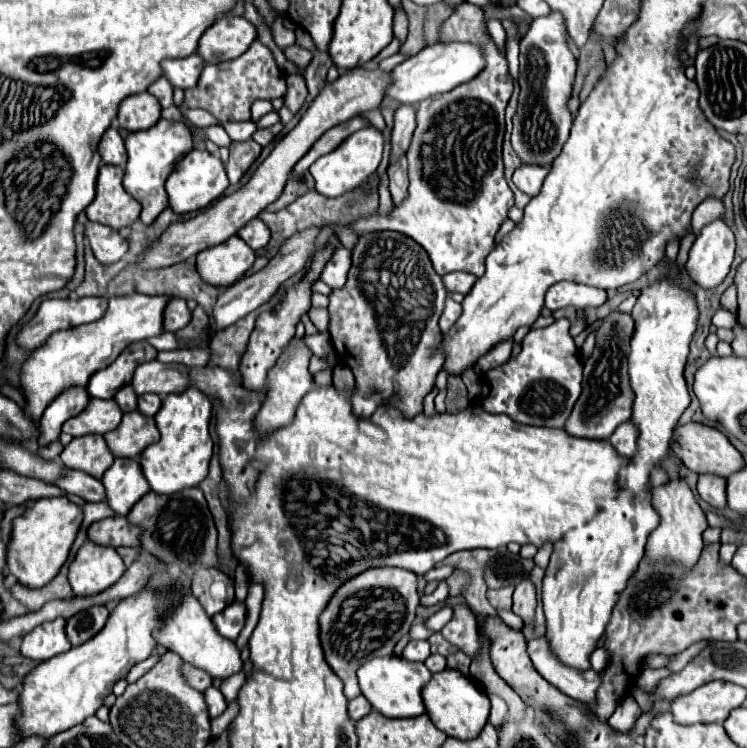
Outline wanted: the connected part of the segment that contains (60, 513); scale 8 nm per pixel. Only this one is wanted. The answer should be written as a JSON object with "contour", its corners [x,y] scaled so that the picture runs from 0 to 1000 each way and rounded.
{"contour":[[[55,666],[17,695],[15,719],[9,727],[9,759],[25,781],[36,786],[58,786],[76,770],[92,743],[92,733],[103,717],[111,687],[108,679],[82,666]]]}

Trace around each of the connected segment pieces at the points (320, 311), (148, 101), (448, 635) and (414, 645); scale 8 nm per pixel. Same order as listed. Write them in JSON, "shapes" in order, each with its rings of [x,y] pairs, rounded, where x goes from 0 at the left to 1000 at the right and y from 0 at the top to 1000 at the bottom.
{"shapes":[[[[416,412],[414,425],[427,444],[432,444],[432,447],[440,444],[440,417],[438,417],[438,412]]],[[[199,123],[178,126],[159,142],[159,166],[173,176],[197,174],[216,158],[216,142]]],[[[625,807],[606,810],[606,826],[590,842],[590,848],[596,856],[609,861],[614,869],[628,874],[631,880],[636,880],[636,874],[644,866],[641,850],[639,850],[639,829]]],[[[550,856],[542,869],[539,869],[539,880],[550,882],[550,885],[569,885],[574,880],[574,858],[572,856]]]]}

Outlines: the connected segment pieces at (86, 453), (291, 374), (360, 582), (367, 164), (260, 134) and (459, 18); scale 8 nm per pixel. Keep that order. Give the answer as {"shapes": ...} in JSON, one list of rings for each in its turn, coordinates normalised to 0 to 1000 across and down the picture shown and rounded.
{"shapes":[[[[116,580],[98,586],[92,596],[82,604],[82,618],[90,626],[111,628],[127,639],[135,639],[141,628],[151,620],[151,607],[146,604],[135,580]]],[[[395,452],[395,457],[384,463],[384,468],[371,481],[371,487],[363,492],[363,497],[357,503],[357,521],[360,524],[357,524],[357,532],[352,537],[352,545],[347,548],[347,553],[341,559],[341,578],[344,580],[347,578],[352,578],[352,580],[363,578],[363,575],[376,572],[376,570],[382,570],[382,567],[387,567],[392,561],[398,540],[408,529],[408,524],[416,521],[416,513],[419,513],[419,503],[411,495],[414,479],[416,479],[414,465],[406,460],[403,452]]],[[[494,759],[473,775],[462,778],[446,797],[427,826],[430,861],[435,882],[462,914],[462,930],[470,936],[483,928],[475,898],[489,882],[502,877],[523,877],[529,861],[548,848],[561,810],[558,767],[537,759]]],[[[486,171],[475,176],[454,198],[422,214],[422,219],[414,225],[416,235],[422,238],[424,257],[432,257],[432,262],[438,265],[451,265],[459,262],[462,257],[473,257],[475,251],[486,249],[494,241],[494,235],[505,227],[510,209],[513,209],[513,182],[507,174],[502,176],[502,171]]],[[[371,163],[371,166],[365,166],[365,168],[360,168],[360,171],[352,171],[352,174],[344,174],[341,179],[339,179],[339,187],[344,190],[344,193],[349,193],[349,195],[357,195],[373,176],[379,174],[379,166],[376,163]]],[[[620,3],[614,5],[606,19],[588,35],[588,53],[590,56],[633,56],[644,64],[649,78],[649,91],[636,102],[636,107],[628,107],[625,112],[617,112],[614,118],[588,126],[580,131],[566,134],[558,142],[558,171],[553,176],[550,195],[545,201],[548,214],[548,259],[534,273],[526,275],[521,286],[494,286],[489,291],[478,291],[465,305],[470,305],[475,313],[502,310],[502,307],[529,307],[548,318],[556,318],[558,326],[564,326],[582,361],[593,369],[609,361],[622,361],[636,369],[647,369],[649,364],[649,345],[663,329],[663,313],[671,305],[671,299],[679,294],[681,278],[689,273],[687,257],[681,246],[673,238],[673,217],[671,217],[671,193],[676,179],[676,142],[687,123],[687,107],[681,102],[681,88],[676,70],[665,64],[657,45],[649,35],[649,19],[641,8]]]]}

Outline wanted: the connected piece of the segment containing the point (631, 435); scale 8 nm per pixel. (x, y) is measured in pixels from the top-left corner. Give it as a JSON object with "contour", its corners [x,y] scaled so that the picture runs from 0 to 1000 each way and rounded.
{"contour":[[[839,561],[834,564],[815,586],[818,596],[837,612],[845,612],[850,607],[850,599],[853,599],[853,572]]]}

